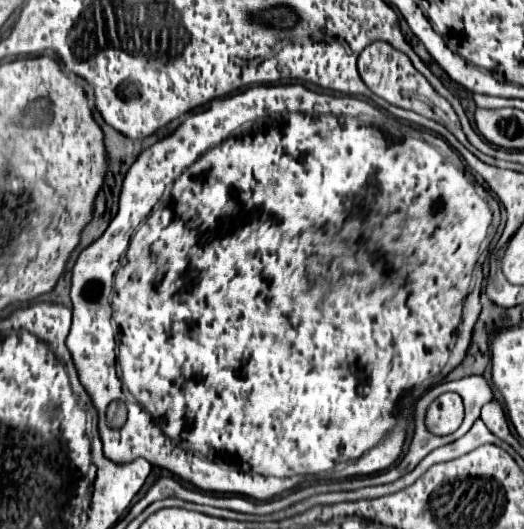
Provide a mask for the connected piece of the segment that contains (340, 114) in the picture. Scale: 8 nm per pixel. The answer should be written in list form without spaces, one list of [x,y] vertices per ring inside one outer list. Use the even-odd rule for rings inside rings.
[[[293,82],[258,85],[232,97],[228,95],[214,99],[214,103],[192,111],[172,135],[142,151],[142,155],[126,173],[116,217],[110,221],[102,237],[80,253],[72,269],[72,327],[68,333],[68,349],[82,385],[86,391],[90,391],[90,399],[94,399],[104,455],[116,463],[130,463],[138,457],[144,457],[150,465],[168,469],[172,475],[192,483],[200,491],[238,493],[256,501],[268,501],[311,481],[314,476],[319,479],[319,475],[324,477],[330,473],[330,477],[336,479],[329,481],[339,481],[372,475],[392,467],[402,455],[409,425],[407,419],[401,419],[406,421],[404,425],[396,417],[398,397],[404,391],[436,377],[440,371],[438,377],[443,380],[463,362],[481,312],[481,284],[470,289],[470,281],[480,257],[480,243],[486,239],[486,231],[492,221],[492,211],[488,203],[476,193],[466,173],[456,163],[448,161],[434,143],[444,147],[444,141],[438,137],[384,115],[366,100],[348,95],[314,93],[303,84]],[[368,181],[372,181],[372,193],[382,195],[382,209],[372,213],[372,225],[368,229],[342,231],[344,223],[354,215],[354,209],[364,201]],[[168,185],[172,185],[170,199],[160,201]],[[122,263],[128,267],[130,275],[124,283],[114,287],[114,271],[120,269]],[[112,317],[116,319],[118,333],[112,325]],[[116,337],[120,341],[117,361],[122,379],[116,375]],[[124,387],[128,389],[130,397],[124,395]],[[114,399],[126,401],[128,405],[128,421],[120,429],[112,429],[106,423],[106,407]],[[254,473],[266,477],[272,475],[278,479],[254,479]],[[294,475],[304,475],[306,481],[284,479]]]

